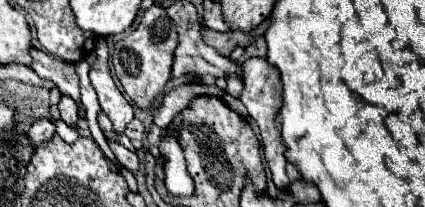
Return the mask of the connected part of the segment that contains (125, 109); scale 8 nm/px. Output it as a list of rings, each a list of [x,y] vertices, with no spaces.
[[[106,39],[96,41],[96,61],[90,67],[90,81],[98,93],[98,103],[102,111],[112,121],[112,129],[116,135],[122,135],[126,125],[132,121],[132,105],[124,99],[124,95],[118,91],[110,67],[108,67],[108,47]]]

